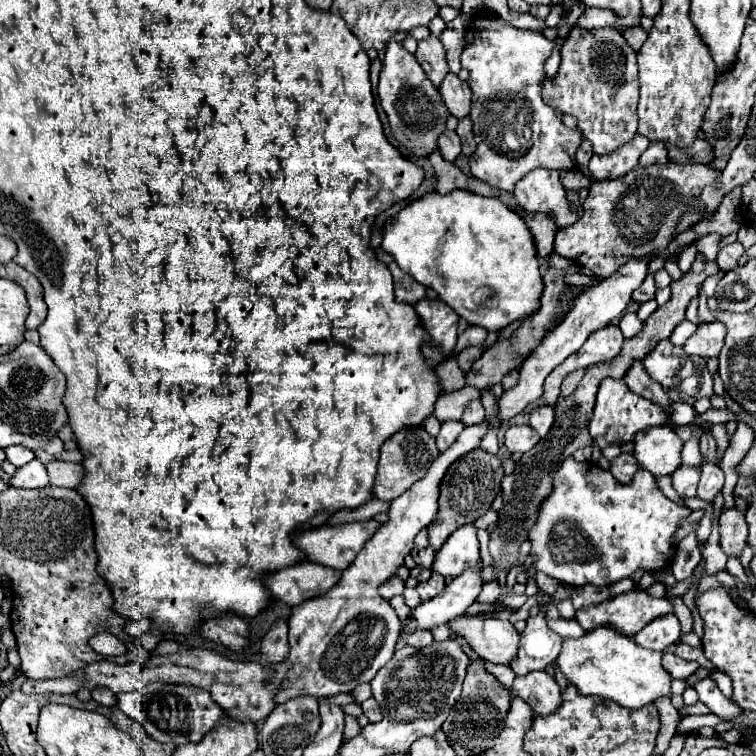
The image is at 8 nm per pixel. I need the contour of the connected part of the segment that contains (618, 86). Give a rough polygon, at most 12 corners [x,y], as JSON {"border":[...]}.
{"border":[[570,28],[548,106],[596,154],[636,136],[638,66],[622,32]]}

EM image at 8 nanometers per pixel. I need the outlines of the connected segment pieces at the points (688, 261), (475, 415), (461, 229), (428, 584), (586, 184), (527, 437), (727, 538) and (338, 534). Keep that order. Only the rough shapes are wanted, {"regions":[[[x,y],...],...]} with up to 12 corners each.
{"regions":[[[695,243],[687,245],[677,264],[686,273],[690,270],[697,252]],[[480,400],[466,404],[462,422],[466,426],[482,424],[484,408]],[[428,192],[382,250],[468,324],[540,308],[534,238],[498,198]],[[432,572],[426,582],[418,584],[422,600],[438,596],[446,578]],[[560,172],[562,184],[568,192],[580,192],[592,186],[592,178],[580,172]],[[510,426],[504,446],[524,454],[538,442],[530,426]],[[730,508],[720,516],[720,548],[740,558],[748,526]],[[374,520],[294,532],[308,562],[344,570],[372,538]]]}

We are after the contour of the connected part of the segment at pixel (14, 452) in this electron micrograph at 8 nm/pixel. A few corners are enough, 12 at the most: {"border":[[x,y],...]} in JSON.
{"border":[[8,446],[6,458],[22,468],[34,460],[34,452],[24,446]]}

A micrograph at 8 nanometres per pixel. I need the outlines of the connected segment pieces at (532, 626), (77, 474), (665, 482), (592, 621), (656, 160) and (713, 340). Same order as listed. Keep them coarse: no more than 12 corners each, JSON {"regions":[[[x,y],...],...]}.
{"regions":[[[542,614],[526,620],[510,668],[516,676],[546,670],[562,638]],[[46,462],[50,484],[78,488],[84,478],[82,464]],[[670,476],[658,478],[660,490],[672,498],[672,502],[686,506],[684,500],[674,492]],[[630,590],[576,610],[584,630],[614,624],[634,636],[672,606]],[[650,144],[640,156],[642,166],[666,164],[664,144]],[[722,322],[700,324],[684,352],[718,356],[724,346]]]}

